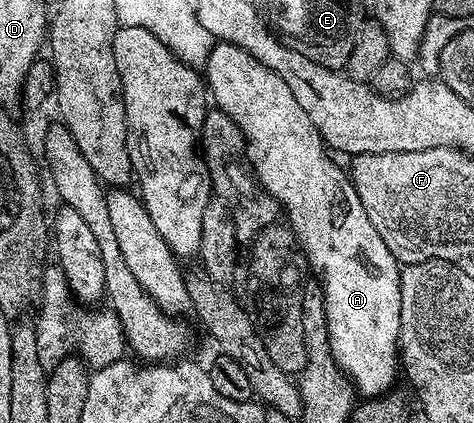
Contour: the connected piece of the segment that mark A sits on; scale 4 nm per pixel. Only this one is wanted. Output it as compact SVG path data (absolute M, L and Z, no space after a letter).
M213 42L210 57L203 65L202 75L206 80L206 91L211 102L222 113L226 113L226 117L230 117L234 125L238 125L255 182L280 204L285 216L288 214L287 226L296 234L307 266L311 270L313 267L320 274L318 287L324 292L328 344L334 361L351 379L353 388L361 396L387 395L393 390L395 383L392 382L396 379L396 371L398 375L402 265L394 257L394 253L386 249L386 241L382 241L378 229L370 225L370 217L366 217L366 209L362 209L362 201L354 189L349 172L345 168L343 171L331 159L333 156L323 137L318 129L314 129L314 121L306 117L302 105L298 105L294 93L290 93L286 81L282 81L278 73L270 73L270 69L266 69L262 61L254 61L254 57L246 53L246 49L238 49L238 45L233 43Z

